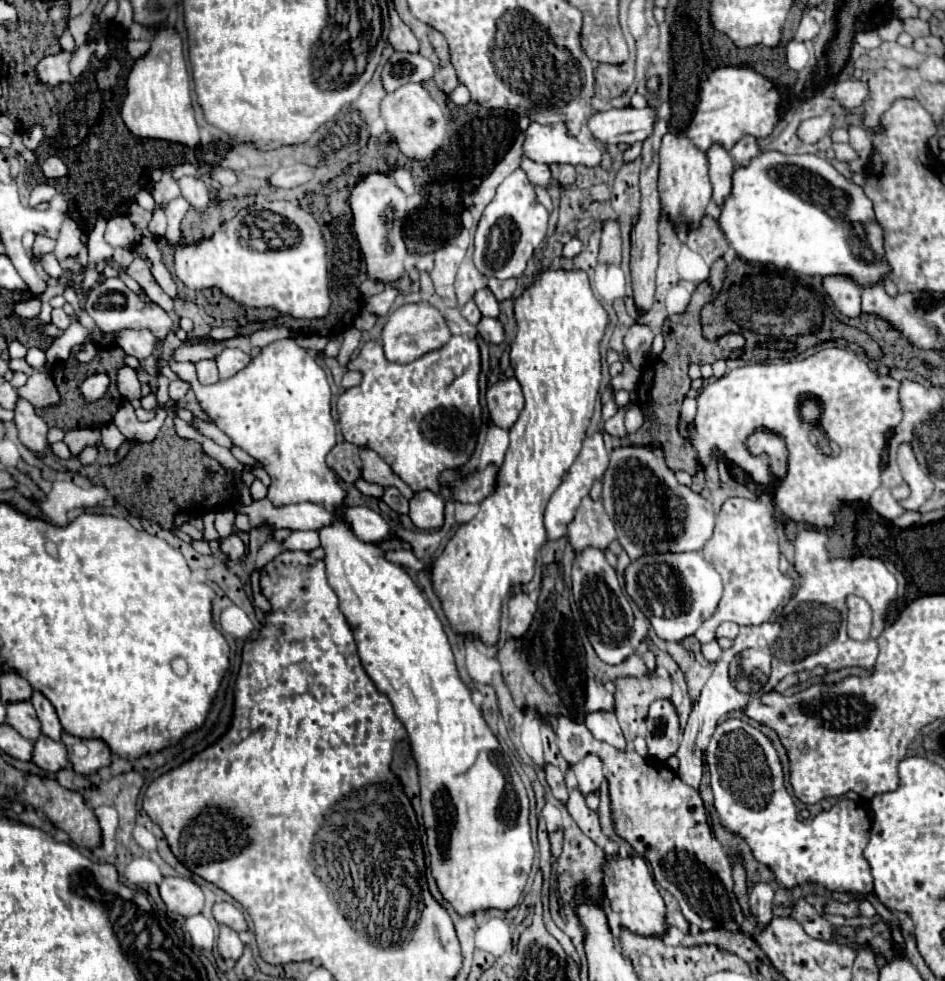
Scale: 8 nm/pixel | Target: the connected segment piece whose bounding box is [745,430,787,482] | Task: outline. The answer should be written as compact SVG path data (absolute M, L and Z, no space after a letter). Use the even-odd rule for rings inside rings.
M755 430L745 440L745 444L747 444L747 450L755 456L759 456L759 454L769 456L769 468L771 468L775 482L779 482L785 476L785 472L787 472L787 446L779 434L771 432L771 430Z

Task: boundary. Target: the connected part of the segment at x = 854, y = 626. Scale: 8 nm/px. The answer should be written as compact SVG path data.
M849 596L847 600L849 606L849 620L847 620L847 630L853 640L867 640L869 630L871 630L871 614L867 612L865 602L855 602L855 596Z

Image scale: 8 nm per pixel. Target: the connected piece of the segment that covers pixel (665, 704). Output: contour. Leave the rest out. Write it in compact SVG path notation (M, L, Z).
M657 700L647 716L647 750L649 756L665 762L679 748L679 718L669 700Z

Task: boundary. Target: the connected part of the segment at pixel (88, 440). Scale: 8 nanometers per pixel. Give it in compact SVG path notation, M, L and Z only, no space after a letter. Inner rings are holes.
M73 430L73 432L67 432L63 442L69 446L73 456L79 456L79 452L85 446L99 442L99 430Z

